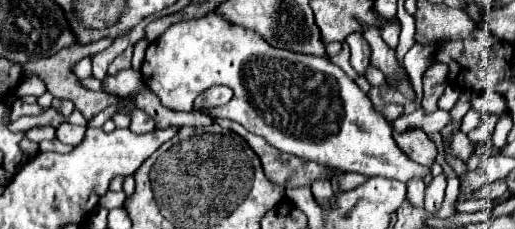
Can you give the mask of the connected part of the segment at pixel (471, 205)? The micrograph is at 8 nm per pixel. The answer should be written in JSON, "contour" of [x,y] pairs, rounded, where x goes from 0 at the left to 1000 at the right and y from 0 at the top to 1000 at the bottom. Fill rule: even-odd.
{"contour":[[[907,873],[907,882],[887,882],[883,891],[883,908],[887,917],[895,917],[895,926],[926,926],[926,917],[946,917],[950,900],[965,900],[969,882],[965,873],[957,873],[957,882],[950,882],[950,873]]]}

